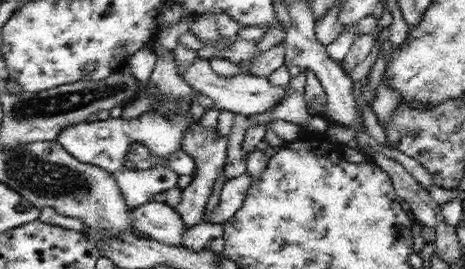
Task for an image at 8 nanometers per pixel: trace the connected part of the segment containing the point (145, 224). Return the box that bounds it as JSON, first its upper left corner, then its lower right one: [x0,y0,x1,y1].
[130,201,187,247]

